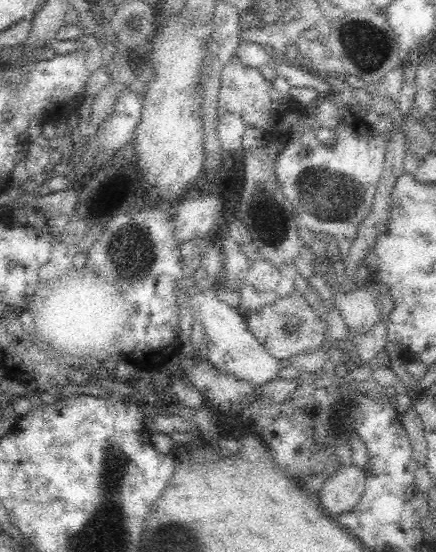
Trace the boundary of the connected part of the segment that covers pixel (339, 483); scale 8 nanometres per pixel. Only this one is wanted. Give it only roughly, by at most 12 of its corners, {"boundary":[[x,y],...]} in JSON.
{"boundary":[[341,464],[315,496],[321,511],[345,513],[361,501],[363,468]]}

